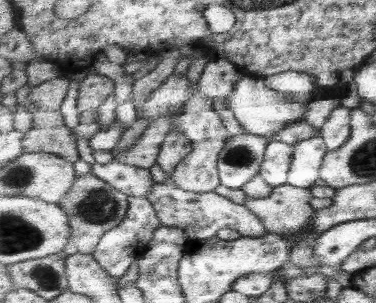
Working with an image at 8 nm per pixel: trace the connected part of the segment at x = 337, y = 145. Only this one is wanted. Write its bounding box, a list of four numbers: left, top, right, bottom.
[322,102,353,151]

